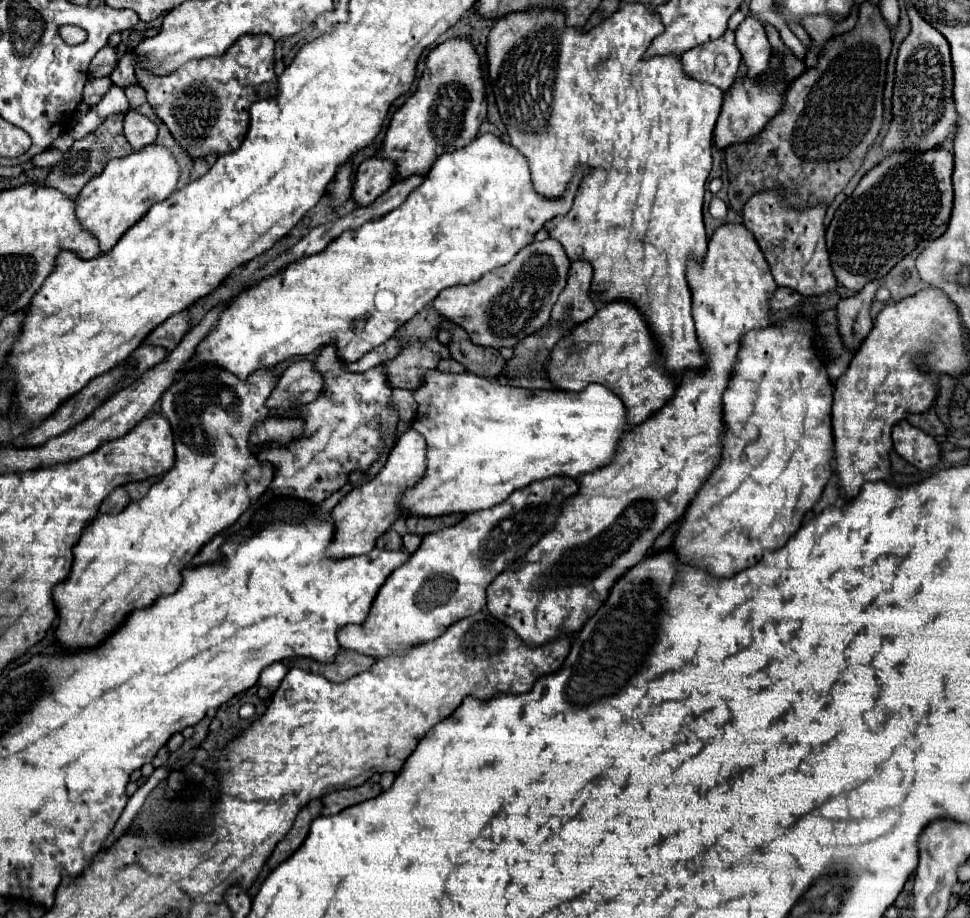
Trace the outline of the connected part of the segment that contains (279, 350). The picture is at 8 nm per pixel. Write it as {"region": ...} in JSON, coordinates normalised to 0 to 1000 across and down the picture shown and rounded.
{"region":[[[497,146],[482,159],[452,170],[435,200],[425,207],[414,224],[396,237],[355,253],[334,275],[305,283],[289,301],[280,301],[280,305],[256,314],[252,322],[243,322],[235,331],[235,340],[227,342],[227,353],[214,362],[214,368],[210,368],[210,375],[202,379],[202,388],[190,401],[198,401],[198,397],[227,397],[227,401],[254,414],[264,401],[282,401],[301,388],[315,388],[338,375],[346,377],[353,394],[367,394],[404,368],[414,353],[427,346],[458,314],[491,307],[501,296],[524,288],[536,270],[551,261],[551,255],[565,240],[588,229],[596,198],[604,187],[606,183],[596,183],[581,214],[565,218],[551,209],[542,172],[509,146]]]}

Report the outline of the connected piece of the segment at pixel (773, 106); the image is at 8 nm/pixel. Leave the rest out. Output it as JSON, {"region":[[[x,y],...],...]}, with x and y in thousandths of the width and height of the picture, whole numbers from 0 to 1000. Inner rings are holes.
{"region":[[[796,52],[794,61],[794,72],[790,78],[781,81],[779,85],[767,83],[755,92],[751,100],[746,100],[746,113],[744,122],[740,126],[736,139],[736,159],[738,161],[751,161],[751,157],[763,157],[763,153],[771,153],[771,148],[779,148],[804,122],[804,113],[808,113],[808,100],[814,94],[814,87],[810,85],[810,68],[808,68],[808,57]]]}

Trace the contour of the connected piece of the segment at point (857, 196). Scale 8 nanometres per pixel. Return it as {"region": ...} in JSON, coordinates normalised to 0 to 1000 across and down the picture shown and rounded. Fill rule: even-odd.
{"region":[[[965,159],[957,166],[922,166],[887,196],[852,251],[858,294],[870,314],[885,318],[891,309],[911,303],[946,264],[979,240],[981,185],[981,168]]]}

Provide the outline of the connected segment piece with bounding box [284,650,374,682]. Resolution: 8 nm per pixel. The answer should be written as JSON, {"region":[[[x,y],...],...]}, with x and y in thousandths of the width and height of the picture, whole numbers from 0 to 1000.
{"region":[[[351,708],[346,712],[346,719],[340,721],[340,723],[332,723],[332,721],[326,721],[326,719],[320,719],[320,717],[301,717],[301,719],[293,719],[293,723],[297,728],[307,725],[311,730],[332,734],[334,739],[338,739],[342,743],[355,743],[355,741],[379,730],[386,723],[386,719],[381,715],[375,715],[375,712],[369,712],[369,710]]]}

